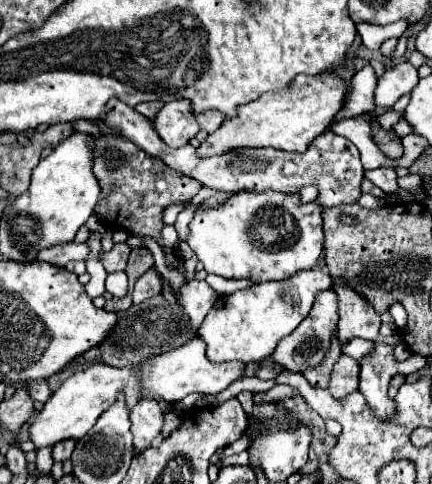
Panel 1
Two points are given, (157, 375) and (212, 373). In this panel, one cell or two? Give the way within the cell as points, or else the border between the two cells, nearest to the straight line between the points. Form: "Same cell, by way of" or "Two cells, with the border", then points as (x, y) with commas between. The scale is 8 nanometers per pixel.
Same cell, by way of (184, 378)

